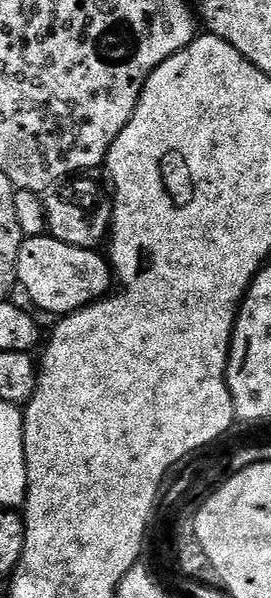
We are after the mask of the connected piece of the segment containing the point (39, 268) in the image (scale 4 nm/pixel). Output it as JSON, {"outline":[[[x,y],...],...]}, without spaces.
{"outline":[[[47,234],[24,239],[18,250],[16,279],[28,295],[27,303],[33,309],[49,312],[52,318],[63,318],[79,308],[87,308],[89,304],[103,300],[113,291],[114,273],[109,257],[100,254],[97,249],[70,246]]]}

